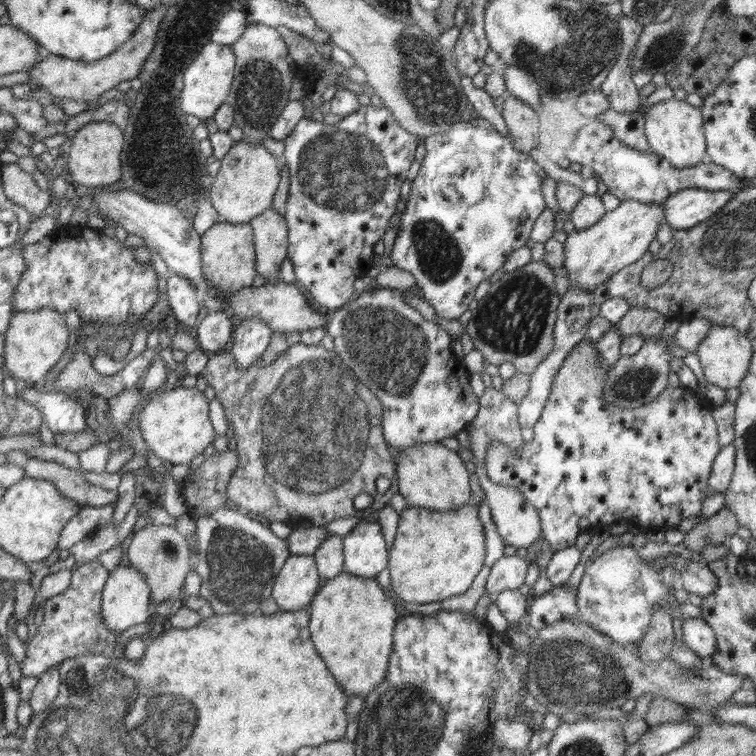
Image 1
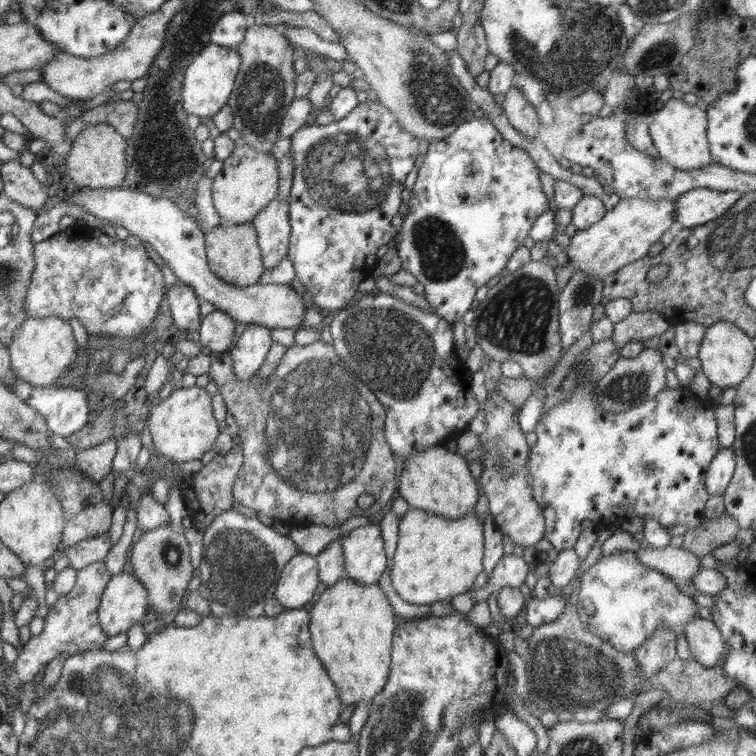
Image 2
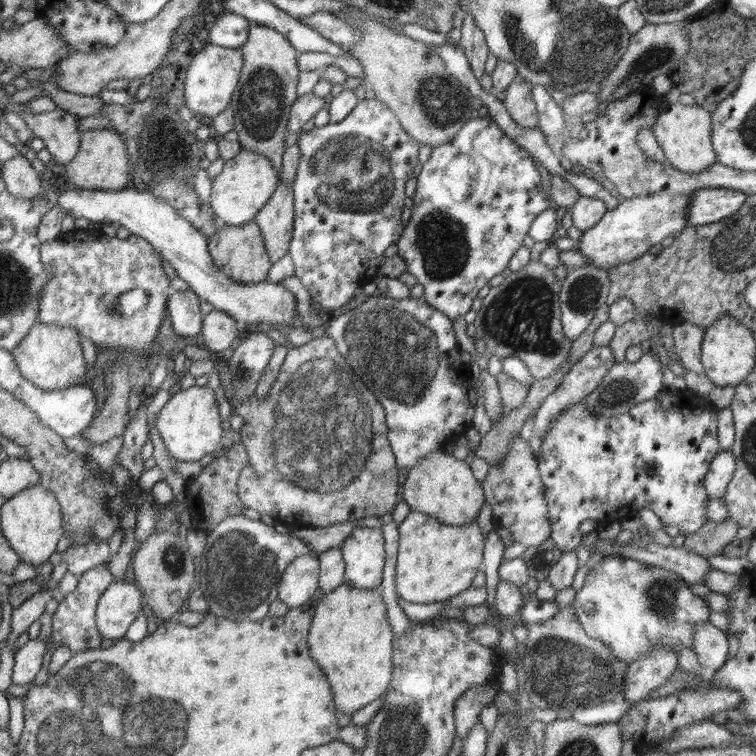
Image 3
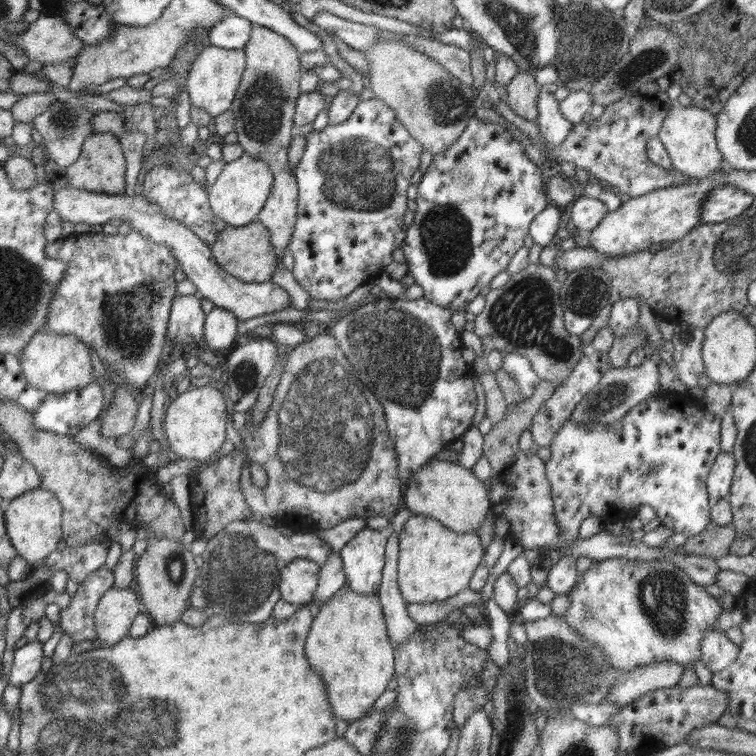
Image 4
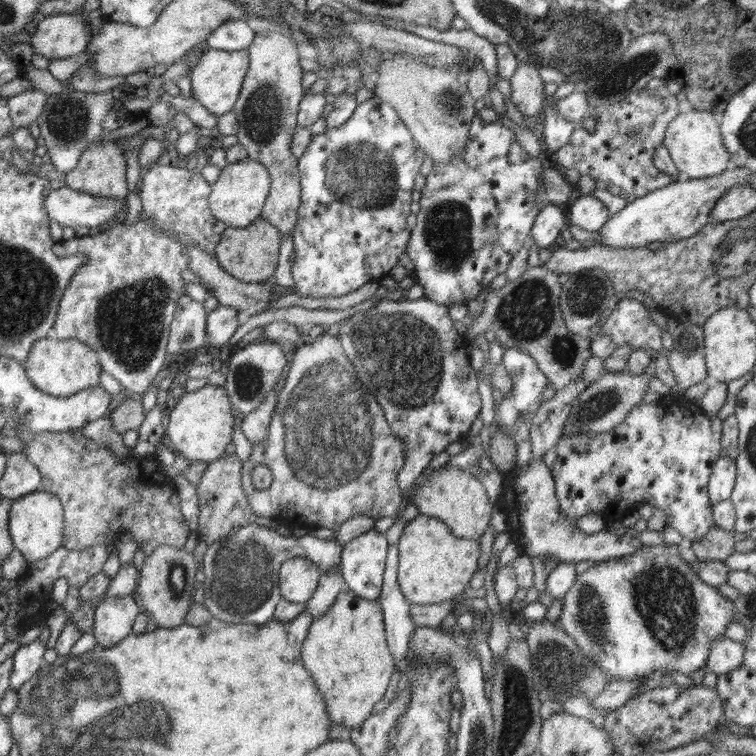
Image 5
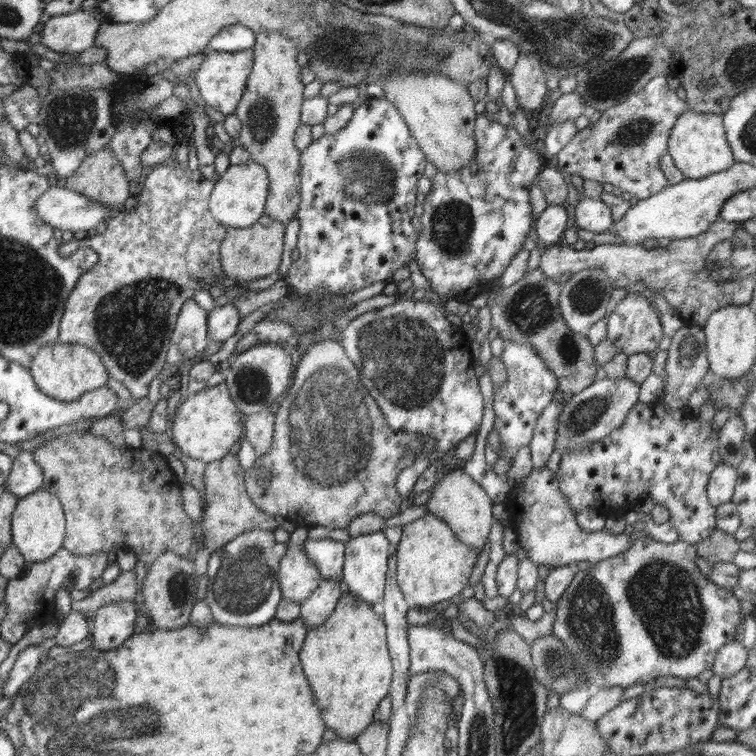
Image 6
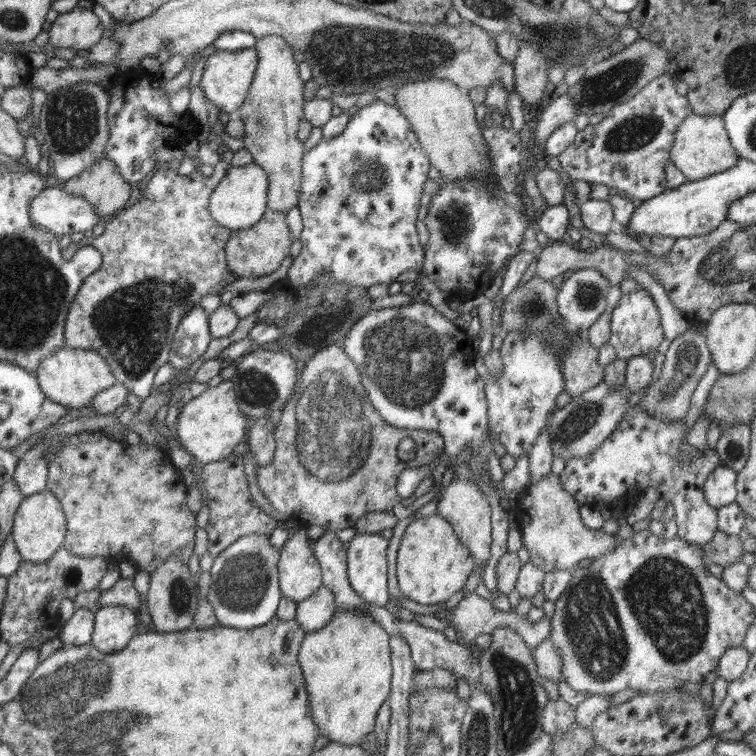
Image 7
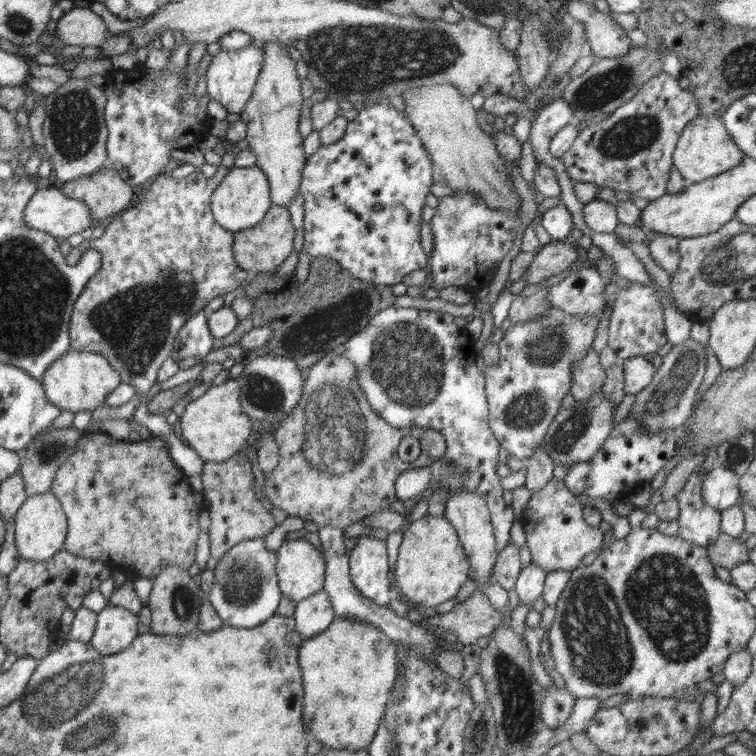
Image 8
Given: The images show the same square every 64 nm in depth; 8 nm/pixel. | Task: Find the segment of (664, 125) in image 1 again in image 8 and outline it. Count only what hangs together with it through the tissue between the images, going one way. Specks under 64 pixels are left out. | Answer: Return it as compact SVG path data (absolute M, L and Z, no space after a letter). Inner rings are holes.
M700 116L688 122L682 130L673 152L673 168L691 183L702 182L738 166L744 155L728 135L720 118L710 120Z

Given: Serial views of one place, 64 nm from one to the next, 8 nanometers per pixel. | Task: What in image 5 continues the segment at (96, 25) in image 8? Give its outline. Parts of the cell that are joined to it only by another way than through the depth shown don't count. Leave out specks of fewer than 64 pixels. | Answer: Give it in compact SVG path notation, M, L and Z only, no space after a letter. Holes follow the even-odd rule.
M77 13L46 15L30 33L29 44L34 53L48 62L84 52L92 38L87 22Z

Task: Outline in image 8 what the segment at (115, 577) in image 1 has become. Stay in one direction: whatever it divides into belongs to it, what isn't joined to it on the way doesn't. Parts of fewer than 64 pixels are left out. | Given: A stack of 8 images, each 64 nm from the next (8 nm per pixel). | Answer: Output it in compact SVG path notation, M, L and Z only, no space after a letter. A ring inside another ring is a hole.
M107 605L97 614L91 645L103 655L127 649L143 628L136 614L120 606Z

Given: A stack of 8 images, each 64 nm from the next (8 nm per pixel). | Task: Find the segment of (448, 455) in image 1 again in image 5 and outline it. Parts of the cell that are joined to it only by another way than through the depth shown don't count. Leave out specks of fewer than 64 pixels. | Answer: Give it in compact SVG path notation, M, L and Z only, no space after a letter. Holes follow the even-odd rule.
M442 465L434 470L425 482L412 493L412 504L421 514L439 518L458 538L482 540L486 528L490 528L493 503L484 485L470 472L452 465Z

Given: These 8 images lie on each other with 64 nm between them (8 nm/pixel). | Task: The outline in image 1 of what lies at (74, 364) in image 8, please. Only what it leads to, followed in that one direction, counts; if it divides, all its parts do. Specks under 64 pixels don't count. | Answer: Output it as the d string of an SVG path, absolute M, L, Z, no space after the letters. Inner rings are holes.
M50 309L34 312L16 311L8 325L8 332L3 336L6 375L28 383L40 382L66 354L70 332L64 315L58 311Z

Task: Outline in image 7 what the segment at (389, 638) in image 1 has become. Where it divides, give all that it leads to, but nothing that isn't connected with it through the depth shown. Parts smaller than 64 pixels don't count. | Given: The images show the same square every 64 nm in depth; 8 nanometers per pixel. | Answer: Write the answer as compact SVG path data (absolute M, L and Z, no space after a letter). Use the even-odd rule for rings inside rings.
M337 608L324 628L305 634L297 660L308 692L311 721L318 724L319 736L326 735L330 743L341 745L365 744L365 738L374 730L376 715L391 689L393 676L389 634L370 615L356 610Z

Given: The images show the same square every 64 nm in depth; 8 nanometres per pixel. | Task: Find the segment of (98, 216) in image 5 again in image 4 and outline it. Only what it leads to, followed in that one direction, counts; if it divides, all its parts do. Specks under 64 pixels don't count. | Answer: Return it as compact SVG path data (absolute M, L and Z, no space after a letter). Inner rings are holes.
M65 187L58 190L52 199L53 210L60 216L62 222L83 222L98 229L111 228L118 223L128 222L134 230L151 238L154 242L165 244L178 261L179 267L186 274L186 278L194 283L200 298L208 298L215 307L230 310L240 321L249 318L272 314L288 308L290 297L283 288L271 280L266 282L242 282L238 277L228 274L213 257L211 248L200 238L192 234L188 227L172 220L163 213L160 206L152 206L144 196L127 196L124 194L94 194L88 190L78 190Z

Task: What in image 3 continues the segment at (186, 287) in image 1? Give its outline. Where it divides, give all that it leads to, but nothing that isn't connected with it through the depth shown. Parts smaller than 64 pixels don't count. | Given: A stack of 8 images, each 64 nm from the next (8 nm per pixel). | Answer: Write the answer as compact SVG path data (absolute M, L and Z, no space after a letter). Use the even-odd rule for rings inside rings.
M190 288L184 292L174 292L168 297L167 308L176 335L196 338L197 334L202 332L205 315L200 313L200 301L199 296Z

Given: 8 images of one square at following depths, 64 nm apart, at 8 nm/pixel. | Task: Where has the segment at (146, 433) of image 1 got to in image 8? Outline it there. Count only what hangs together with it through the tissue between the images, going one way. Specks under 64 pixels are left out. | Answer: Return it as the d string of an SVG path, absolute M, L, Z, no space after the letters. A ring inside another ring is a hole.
M228 379L220 385L213 385L204 395L191 400L180 420L184 440L204 462L224 462L238 454L252 434L252 419L243 411L240 401L240 385Z

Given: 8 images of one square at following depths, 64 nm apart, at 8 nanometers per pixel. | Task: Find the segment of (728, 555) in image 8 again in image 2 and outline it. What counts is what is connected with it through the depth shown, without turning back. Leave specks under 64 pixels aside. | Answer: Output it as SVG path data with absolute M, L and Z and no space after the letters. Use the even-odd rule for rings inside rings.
M724 513L715 519L705 519L700 526L688 529L681 548L698 556L712 554L714 549L736 541L739 525L730 515Z

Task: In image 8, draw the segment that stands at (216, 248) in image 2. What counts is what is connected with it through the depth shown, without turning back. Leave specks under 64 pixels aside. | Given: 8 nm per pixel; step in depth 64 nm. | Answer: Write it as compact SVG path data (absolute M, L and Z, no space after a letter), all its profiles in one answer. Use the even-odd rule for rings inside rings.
M273 205L256 226L233 233L233 255L237 265L242 270L248 270L251 275L258 272L268 273L278 270L293 250L294 232L296 232L296 229L290 221L288 207Z

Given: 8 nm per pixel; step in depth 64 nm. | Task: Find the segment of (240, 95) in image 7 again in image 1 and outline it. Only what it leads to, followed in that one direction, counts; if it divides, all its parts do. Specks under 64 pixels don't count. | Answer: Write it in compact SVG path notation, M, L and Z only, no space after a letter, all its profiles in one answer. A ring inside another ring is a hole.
M212 40L206 43L184 72L184 85L180 98L180 109L183 114L198 117L200 120L213 118L219 106L226 103L235 80L234 72L236 72L236 55L232 47L216 44Z

